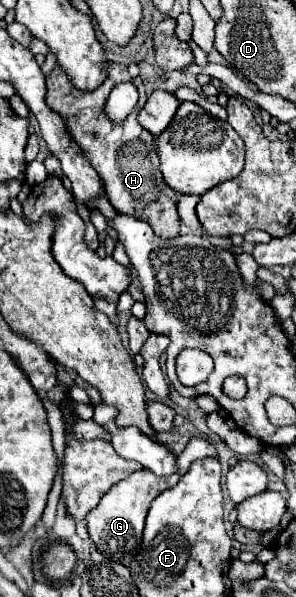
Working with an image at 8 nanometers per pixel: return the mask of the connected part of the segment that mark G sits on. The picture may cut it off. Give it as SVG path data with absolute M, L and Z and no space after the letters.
M193 437L185 451L181 455L177 455L179 461L179 469L173 475L167 477L157 477L153 475L149 469L141 469L135 471L133 475L129 475L129 479L123 479L121 483L115 484L103 497L101 503L89 511L89 517L85 517L87 523L87 531L91 541L95 543L97 551L105 557L105 559L113 559L115 563L125 563L127 567L133 561L133 555L137 555L141 551L141 539L143 539L143 527L145 527L145 515L149 511L151 501L163 493L165 489L171 489L177 485L177 481L187 473L189 465L197 459L203 457L217 457L217 449L215 445L211 445L209 441L201 439L201 437Z

